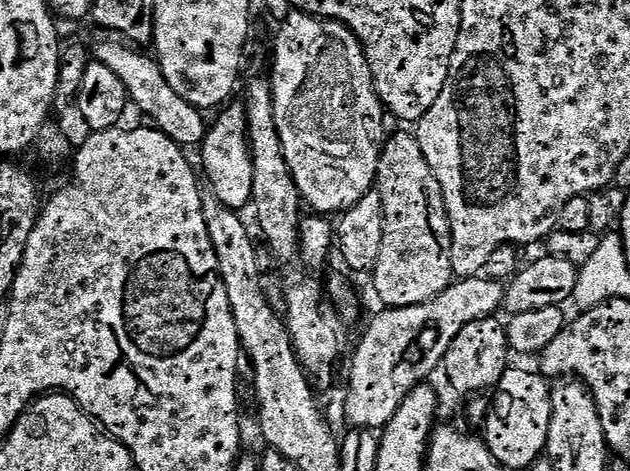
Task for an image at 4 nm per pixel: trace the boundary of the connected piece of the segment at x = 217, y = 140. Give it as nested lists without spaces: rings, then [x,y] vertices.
[[[232,106],[224,107],[222,109],[222,111],[220,111],[218,113],[218,115],[220,114],[220,116],[216,118],[215,125],[212,123],[210,125],[210,127],[208,127],[207,134],[203,138],[203,143],[201,145],[201,151],[203,151],[203,172],[204,173],[202,172],[202,175],[205,177],[205,180],[206,180],[205,175],[207,175],[207,180],[209,183],[211,183],[210,191],[213,193],[213,195],[216,198],[218,198],[218,200],[220,202],[222,202],[222,204],[224,206],[232,209],[233,205],[237,204],[237,205],[239,205],[241,210],[243,210],[243,209],[246,209],[248,207],[248,205],[251,204],[251,195],[253,194],[253,174],[255,173],[255,161],[253,159],[253,149],[251,146],[251,142],[250,142],[250,139],[249,139],[248,134],[247,134],[247,114],[246,114],[246,111],[244,111],[244,109],[242,107],[239,107],[239,108],[231,108],[231,107]]]

